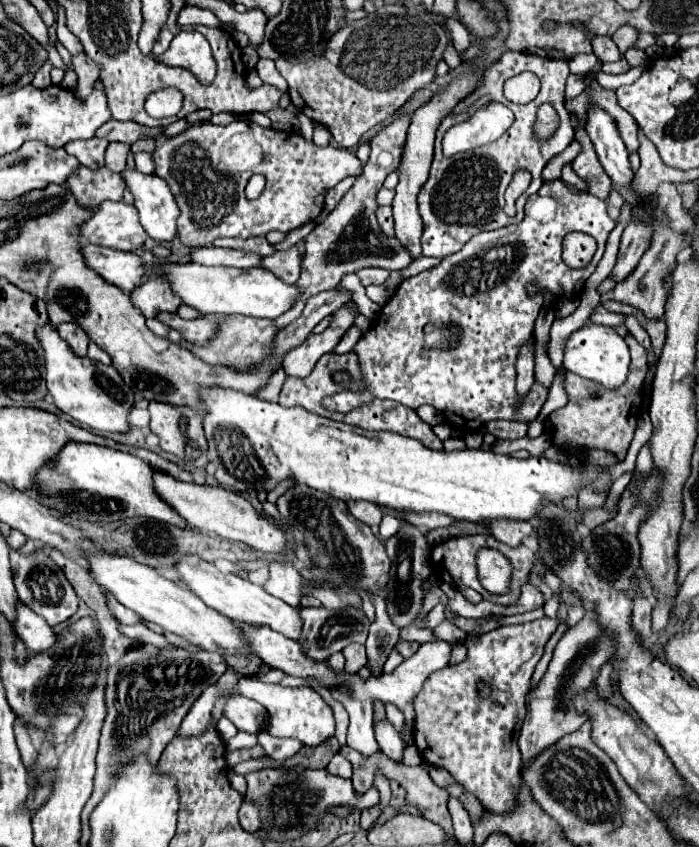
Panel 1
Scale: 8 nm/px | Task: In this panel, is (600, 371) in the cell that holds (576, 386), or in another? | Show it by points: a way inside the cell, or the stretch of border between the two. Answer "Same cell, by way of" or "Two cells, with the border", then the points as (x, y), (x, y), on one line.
Two cells, with the border (566, 371), (584, 377), (584, 379), (595, 381), (606, 389), (618, 389), (618, 387), (621, 387), (626, 382), (630, 372), (631, 355), (625, 338)

